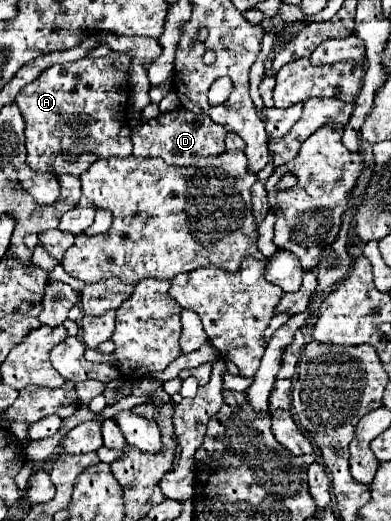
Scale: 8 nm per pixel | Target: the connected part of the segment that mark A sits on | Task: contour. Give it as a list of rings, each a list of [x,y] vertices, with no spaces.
[[[112,51],[108,57],[52,65],[22,87],[16,103],[26,123],[28,163],[34,171],[52,173],[52,161],[62,151],[68,151],[72,157],[84,151],[96,153],[98,159],[132,155],[132,131],[126,119],[128,69],[130,55]]]

